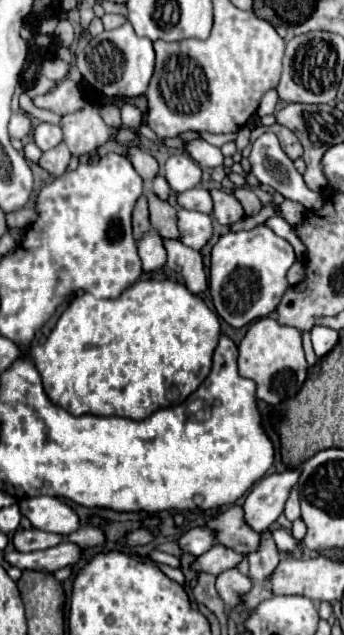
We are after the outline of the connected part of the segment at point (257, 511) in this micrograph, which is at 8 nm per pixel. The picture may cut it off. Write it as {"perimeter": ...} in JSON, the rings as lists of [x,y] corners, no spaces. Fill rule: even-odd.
{"perimeter":[[[290,466],[260,480],[244,500],[244,518],[256,532],[268,530],[284,512],[290,490],[298,484],[302,466]]]}

